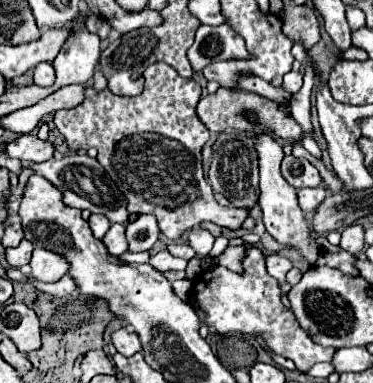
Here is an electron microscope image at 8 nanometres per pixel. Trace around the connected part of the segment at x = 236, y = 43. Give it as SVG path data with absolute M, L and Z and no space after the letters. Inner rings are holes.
M226 24L200 26L196 32L196 40L188 50L188 60L194 72L202 72L202 68L210 62L230 58L250 58L244 40L236 36L236 32Z

